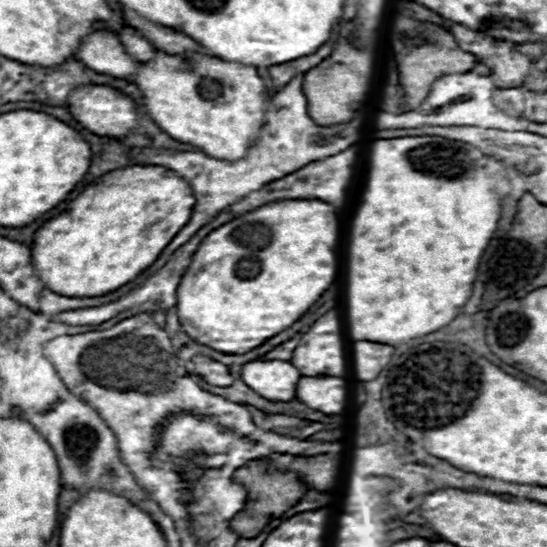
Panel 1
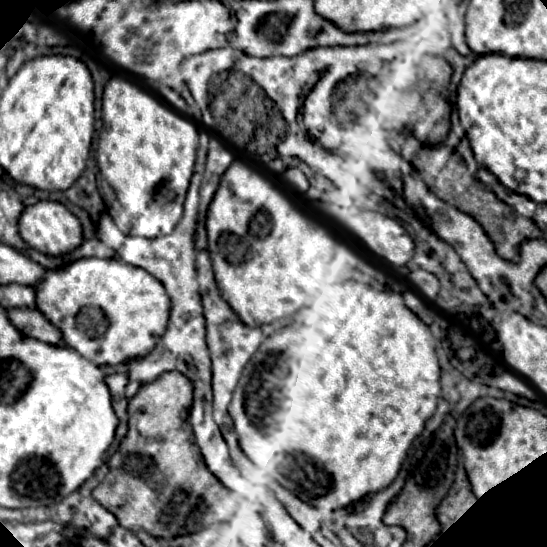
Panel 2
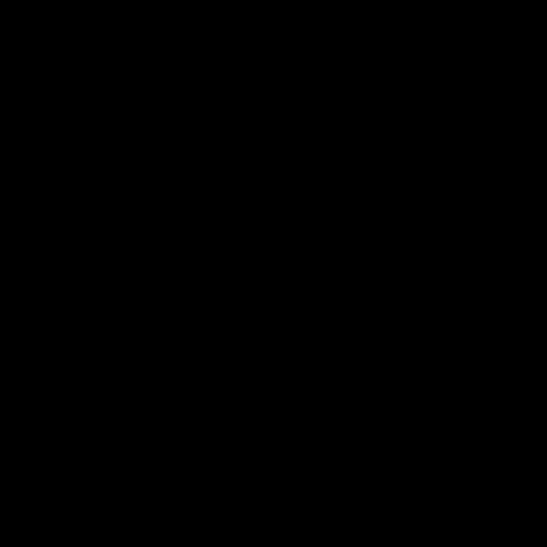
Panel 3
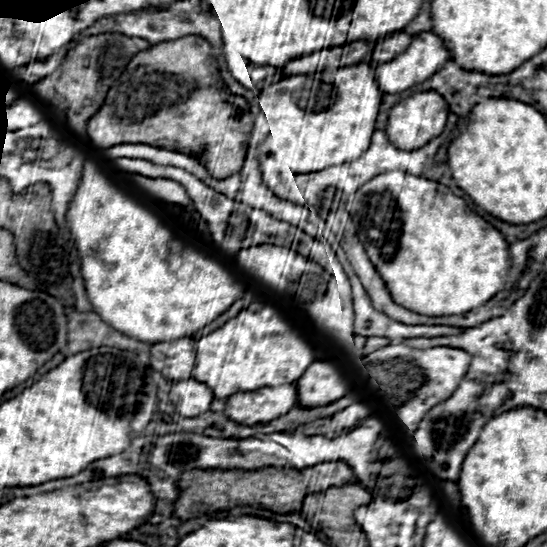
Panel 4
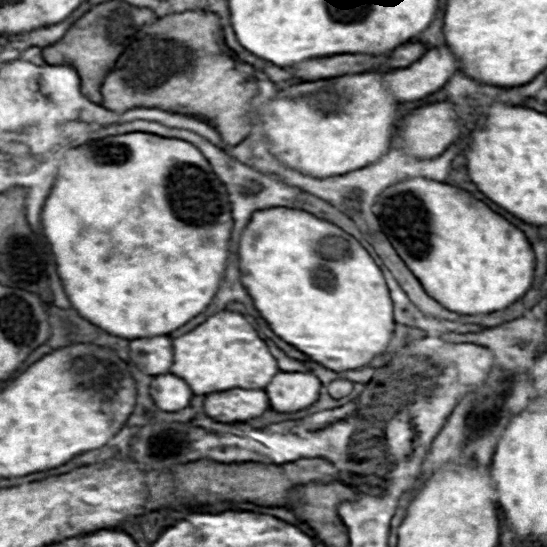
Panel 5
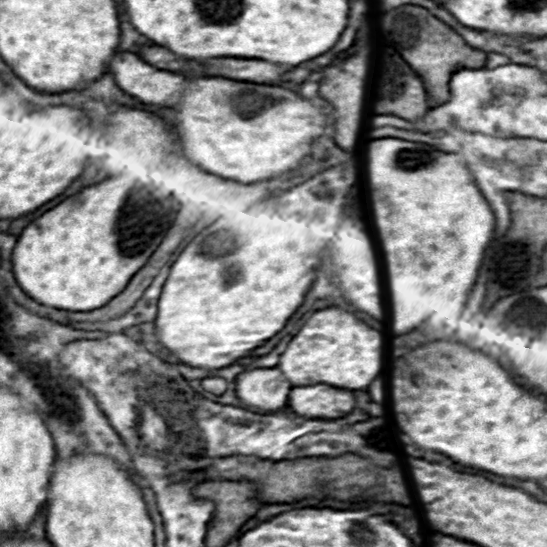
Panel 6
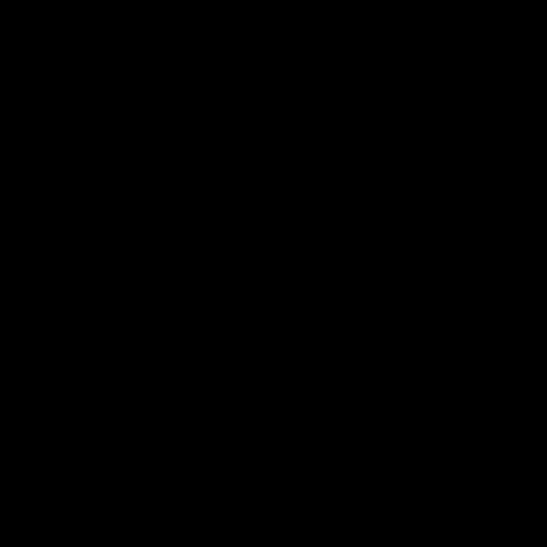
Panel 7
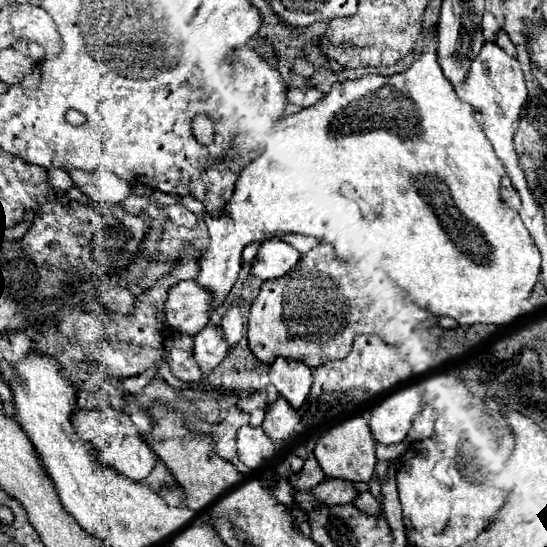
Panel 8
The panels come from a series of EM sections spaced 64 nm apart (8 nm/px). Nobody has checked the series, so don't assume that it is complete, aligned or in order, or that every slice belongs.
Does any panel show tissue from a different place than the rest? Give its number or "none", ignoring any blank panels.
8

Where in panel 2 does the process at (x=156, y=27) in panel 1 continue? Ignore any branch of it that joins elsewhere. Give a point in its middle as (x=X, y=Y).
(x=32, y=322)

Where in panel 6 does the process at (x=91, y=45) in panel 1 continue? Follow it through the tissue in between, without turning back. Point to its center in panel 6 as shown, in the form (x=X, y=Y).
(x=156, y=88)

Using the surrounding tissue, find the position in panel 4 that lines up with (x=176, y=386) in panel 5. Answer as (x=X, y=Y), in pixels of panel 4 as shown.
(x=197, y=391)

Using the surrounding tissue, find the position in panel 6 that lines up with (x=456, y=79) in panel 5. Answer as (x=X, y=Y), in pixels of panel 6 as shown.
(x=105, y=82)

